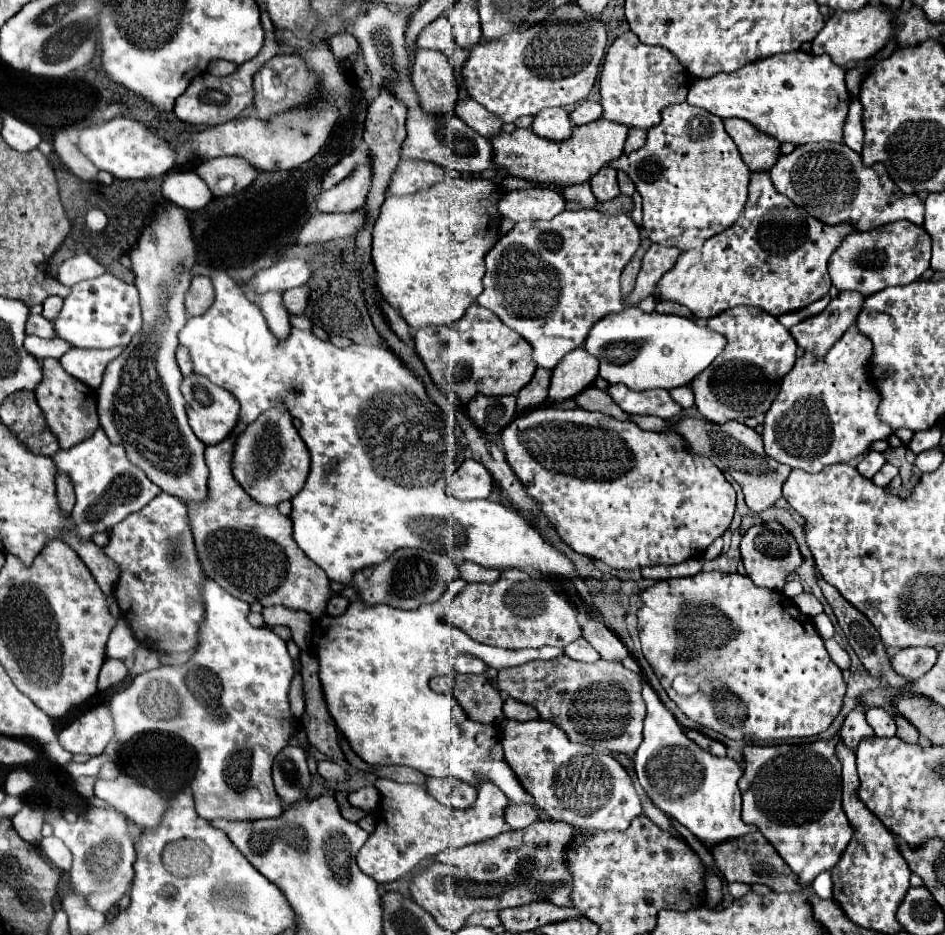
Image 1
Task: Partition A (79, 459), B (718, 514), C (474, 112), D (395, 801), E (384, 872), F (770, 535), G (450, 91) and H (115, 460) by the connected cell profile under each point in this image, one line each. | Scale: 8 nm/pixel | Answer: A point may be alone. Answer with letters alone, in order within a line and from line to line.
A H
B
C
D E
F
G

